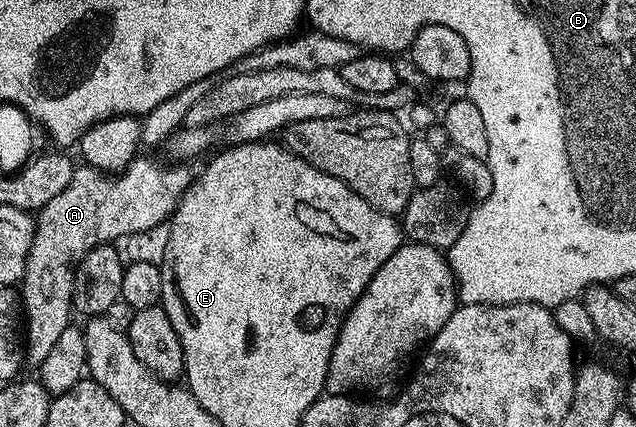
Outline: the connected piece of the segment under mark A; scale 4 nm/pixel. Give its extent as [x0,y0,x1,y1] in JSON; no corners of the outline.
[22,157,194,365]

